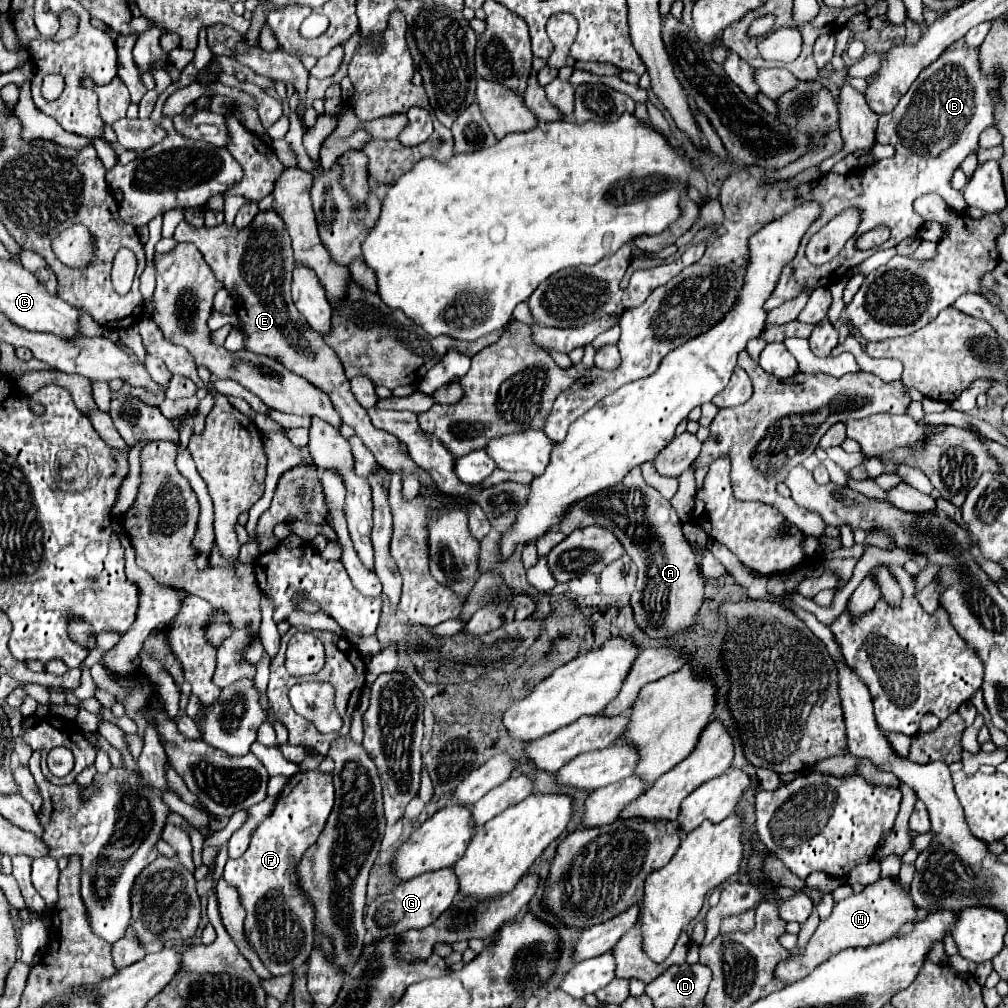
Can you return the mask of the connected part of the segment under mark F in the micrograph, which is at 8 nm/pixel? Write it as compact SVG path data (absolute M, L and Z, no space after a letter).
M320 770L294 774L280 792L272 814L252 830L248 850L224 866L222 878L238 890L240 904L246 910L244 936L272 976L292 974L308 960L314 948L316 910L300 886L298 864L300 854L324 830L332 806L334 786L330 774L320 774Z

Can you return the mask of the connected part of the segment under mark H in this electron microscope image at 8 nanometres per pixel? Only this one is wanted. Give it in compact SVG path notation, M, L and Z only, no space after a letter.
M880 878L864 886L862 892L852 894L846 900L838 902L832 914L820 922L810 942L806 944L804 952L794 950L792 956L786 962L782 962L782 966L776 966L774 974L782 982L792 984L800 978L806 978L816 966L820 966L822 962L826 962L844 948L870 946L876 942L884 942L884 938L896 936L904 924L916 920L916 914L918 914L918 906L914 904L910 890L906 890L898 878Z

